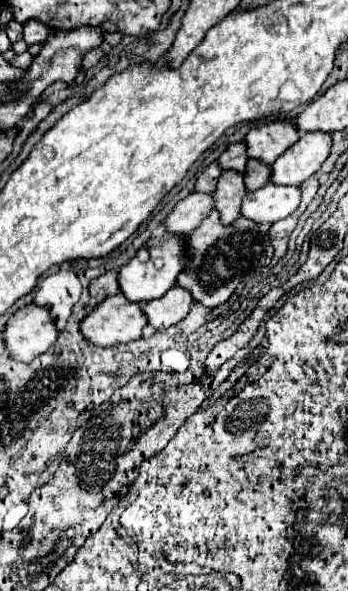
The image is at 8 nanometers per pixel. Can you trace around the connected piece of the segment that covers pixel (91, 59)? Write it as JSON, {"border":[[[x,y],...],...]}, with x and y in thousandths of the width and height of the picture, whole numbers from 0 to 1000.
{"border":[[[287,80],[270,83],[270,86],[253,86],[253,90],[241,93],[241,103],[236,103],[236,124],[247,124],[259,113],[270,113],[293,96],[299,96],[299,90],[293,90]]]}

